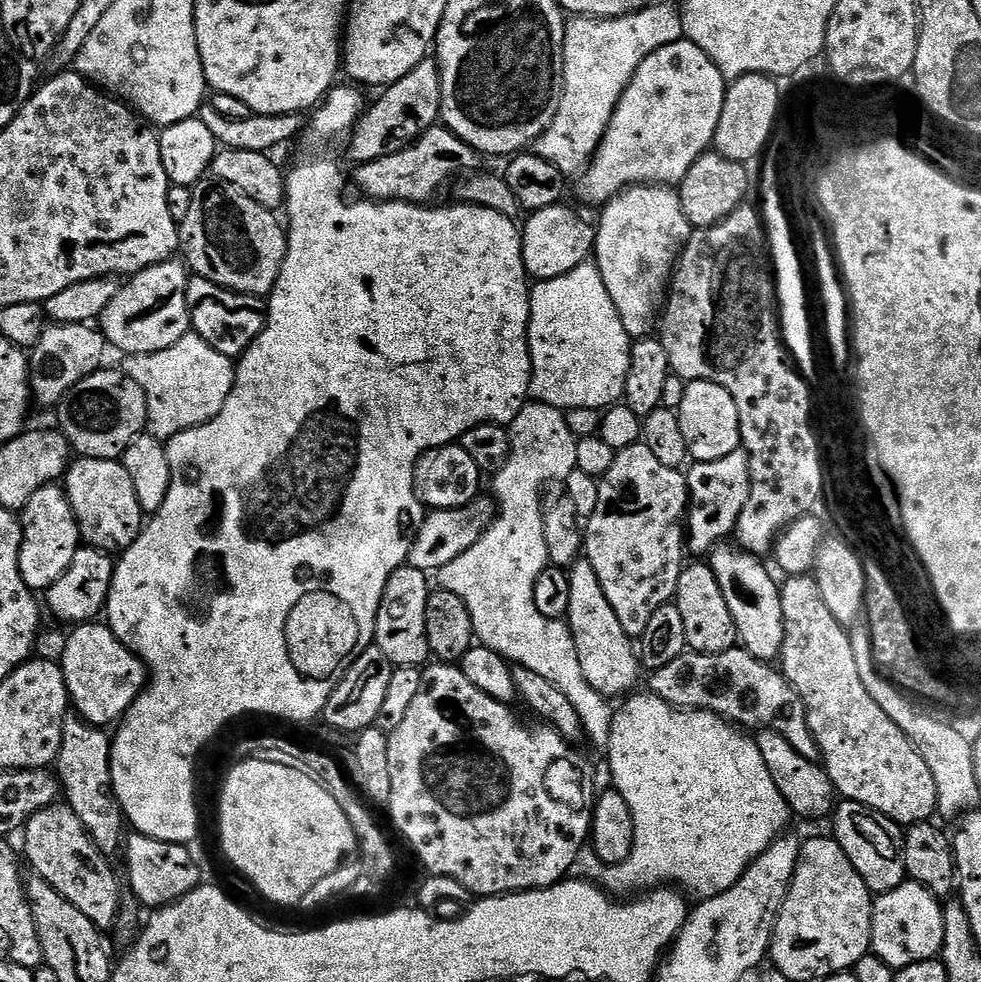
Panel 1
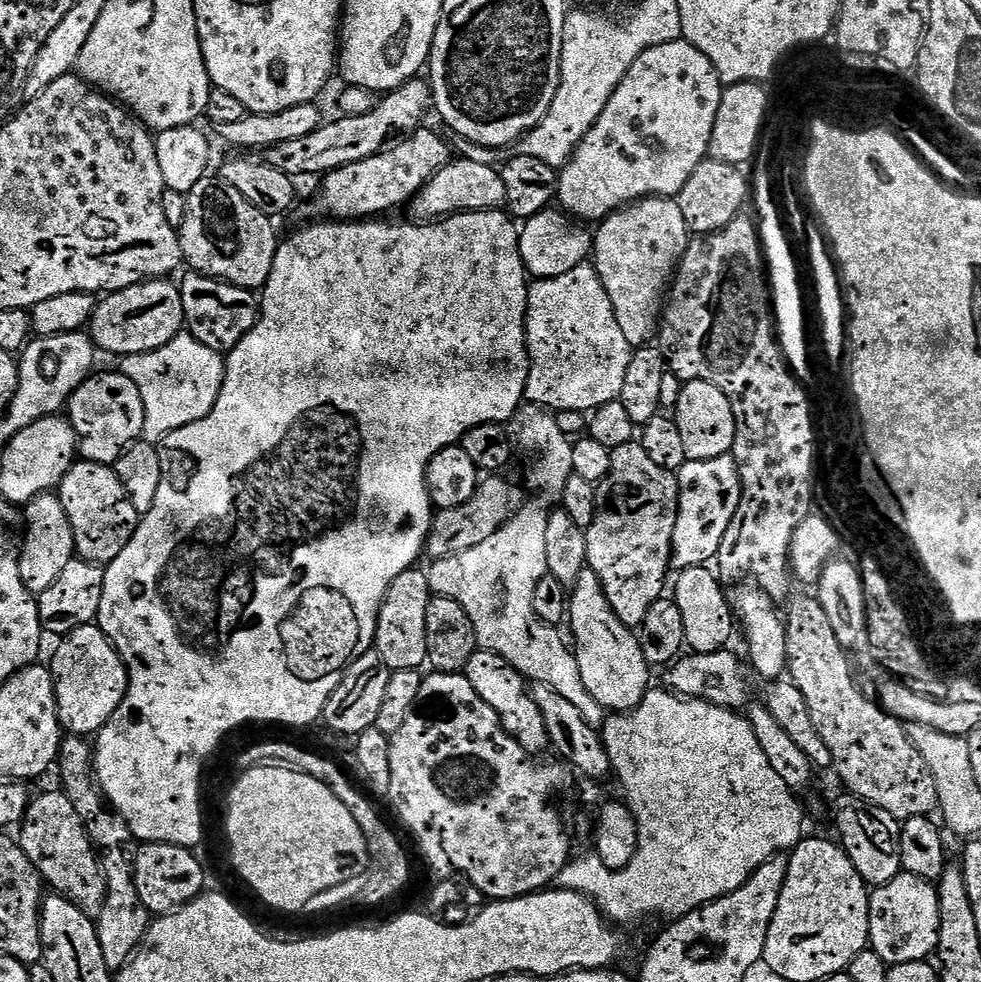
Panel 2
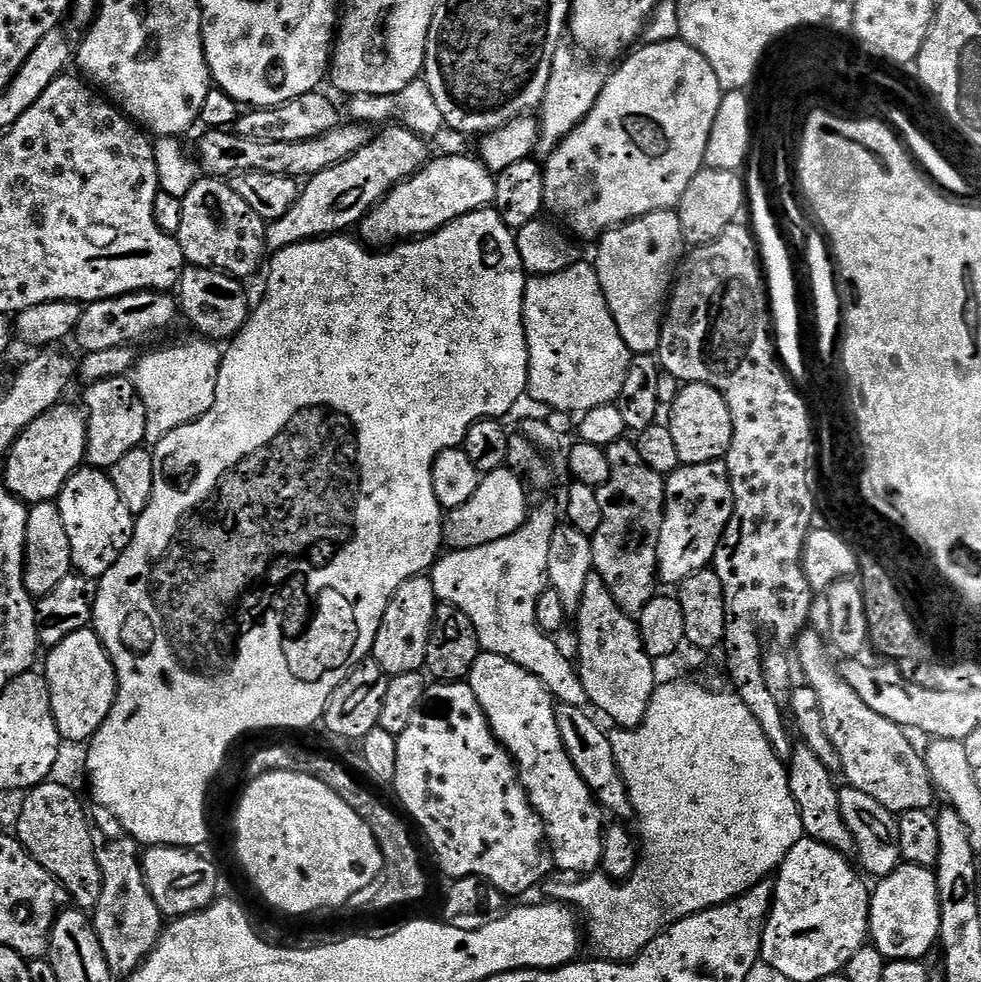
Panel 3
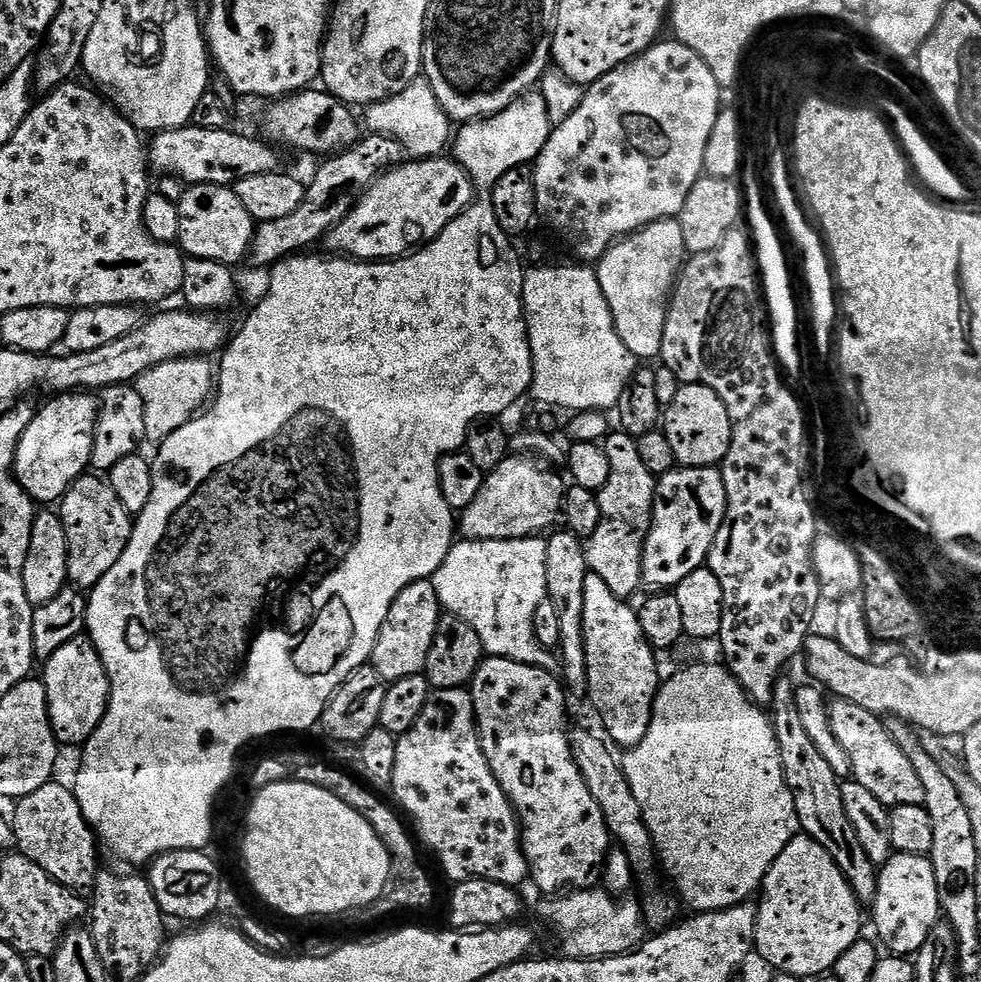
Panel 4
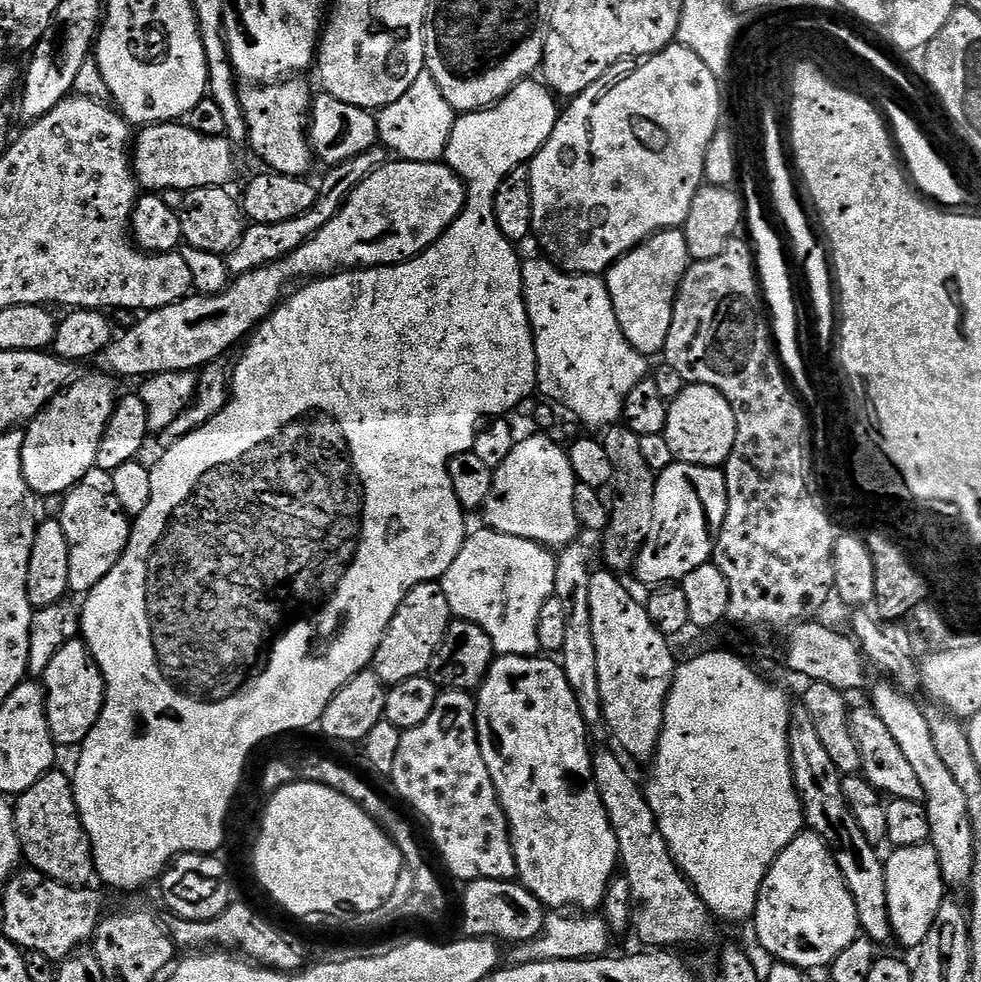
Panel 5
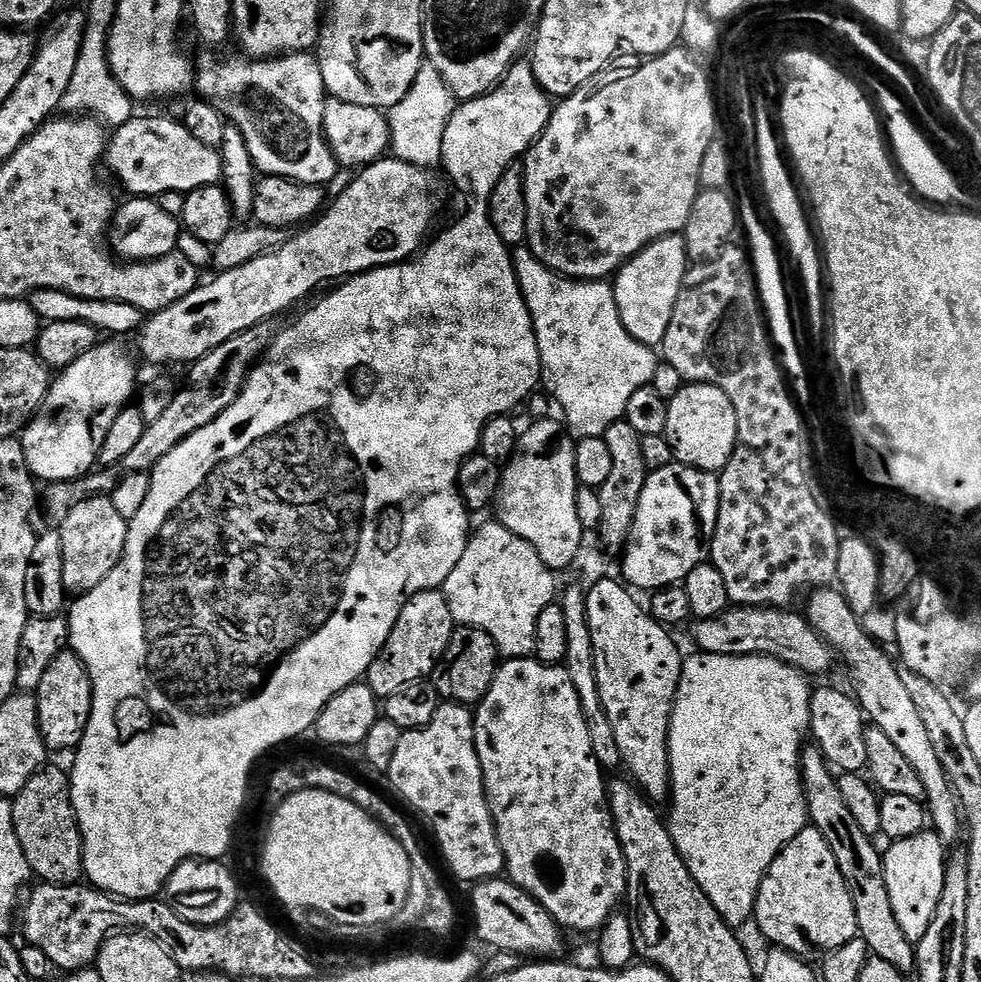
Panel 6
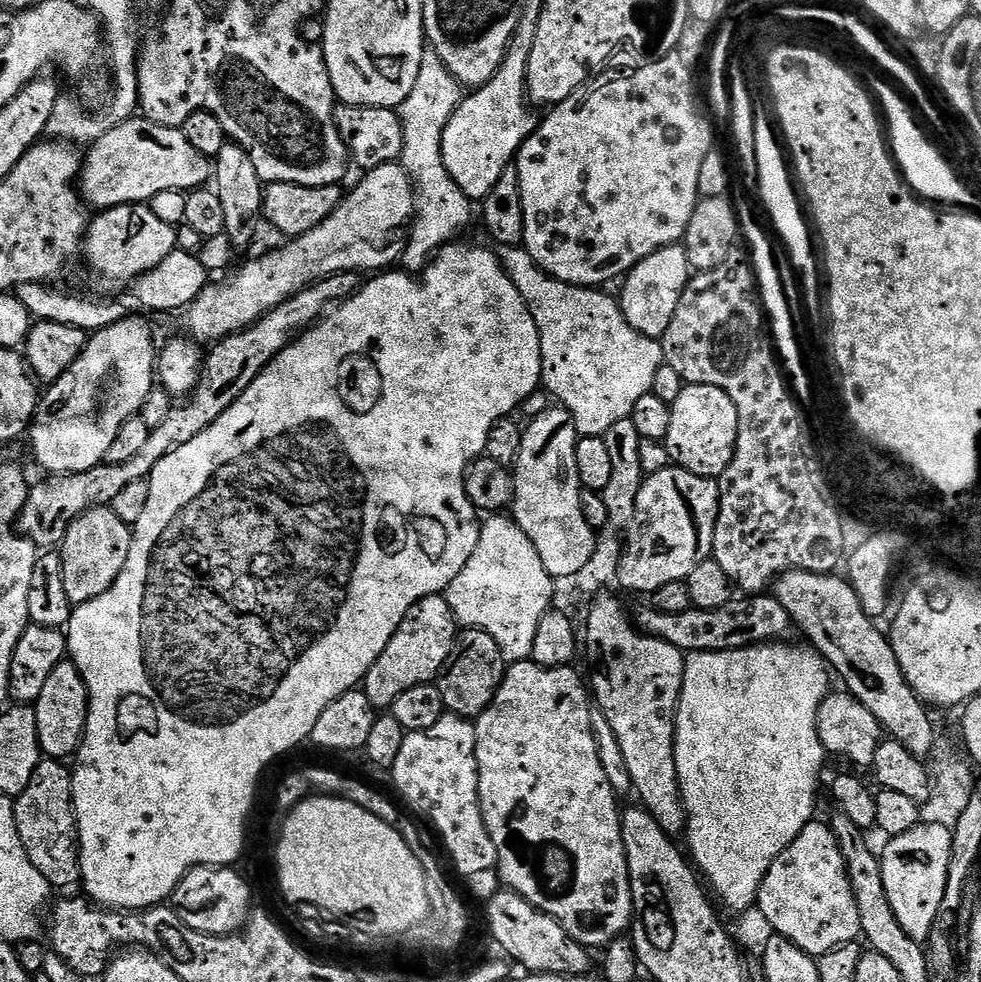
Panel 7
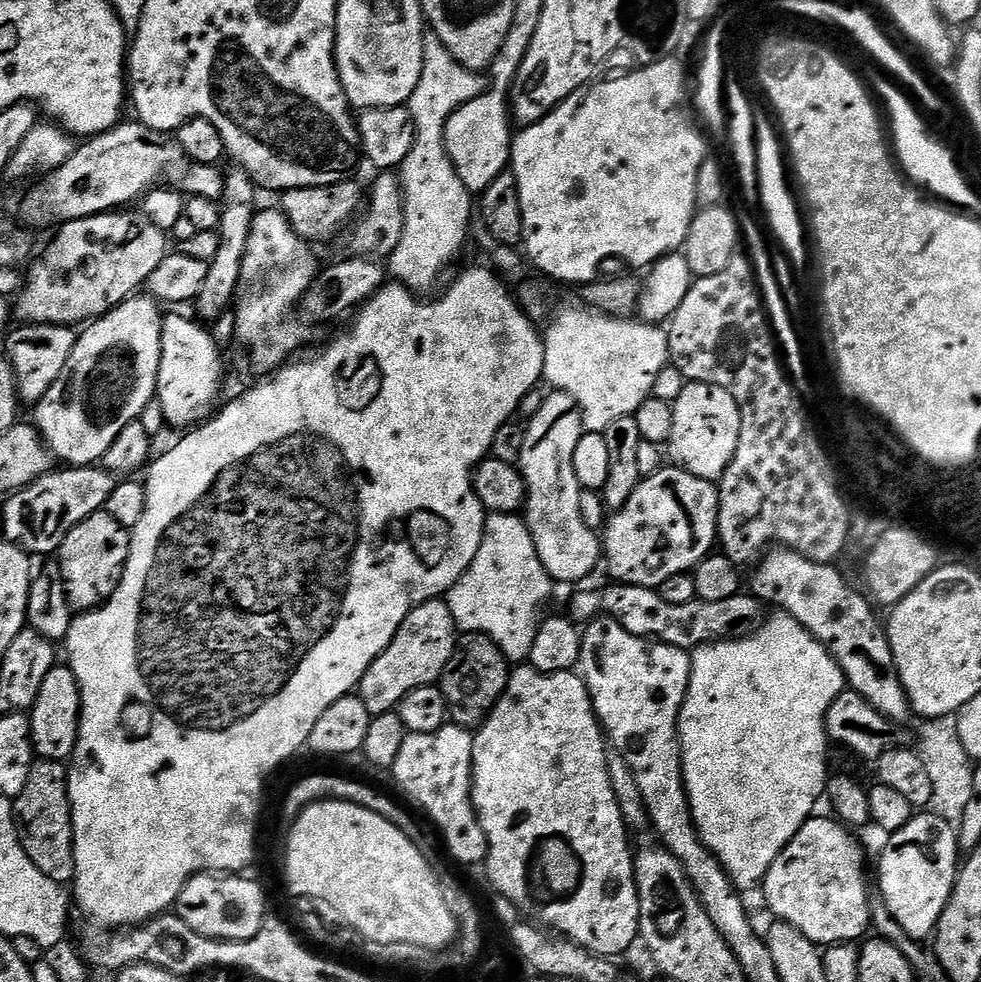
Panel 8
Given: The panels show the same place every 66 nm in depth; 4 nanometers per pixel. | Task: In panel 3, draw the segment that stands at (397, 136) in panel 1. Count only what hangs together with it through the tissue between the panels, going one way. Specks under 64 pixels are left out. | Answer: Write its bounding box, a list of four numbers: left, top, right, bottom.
[198,122,370,178]

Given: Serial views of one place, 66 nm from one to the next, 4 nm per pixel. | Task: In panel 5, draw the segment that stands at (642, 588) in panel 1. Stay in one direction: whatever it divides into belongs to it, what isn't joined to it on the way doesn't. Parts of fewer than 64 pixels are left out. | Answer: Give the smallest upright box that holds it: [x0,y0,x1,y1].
[602,426,656,574]

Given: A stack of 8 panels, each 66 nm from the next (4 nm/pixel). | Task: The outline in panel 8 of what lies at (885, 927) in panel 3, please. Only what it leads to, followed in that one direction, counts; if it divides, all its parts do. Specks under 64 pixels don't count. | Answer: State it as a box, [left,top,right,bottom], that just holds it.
[880,814,958,942]

